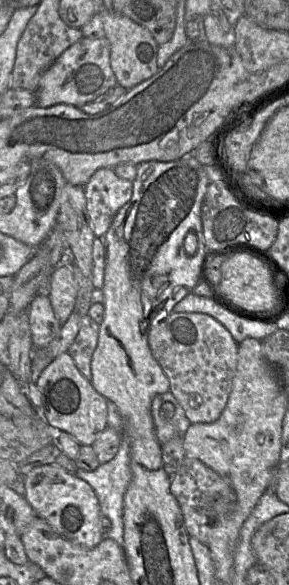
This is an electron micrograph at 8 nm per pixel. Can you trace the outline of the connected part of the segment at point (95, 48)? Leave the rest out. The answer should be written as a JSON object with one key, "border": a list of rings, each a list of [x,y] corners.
{"border":[[[82,37],[68,47],[46,70],[35,93],[36,105],[51,107],[67,104],[81,107],[117,86],[116,77],[110,66],[110,46],[106,38]]]}

